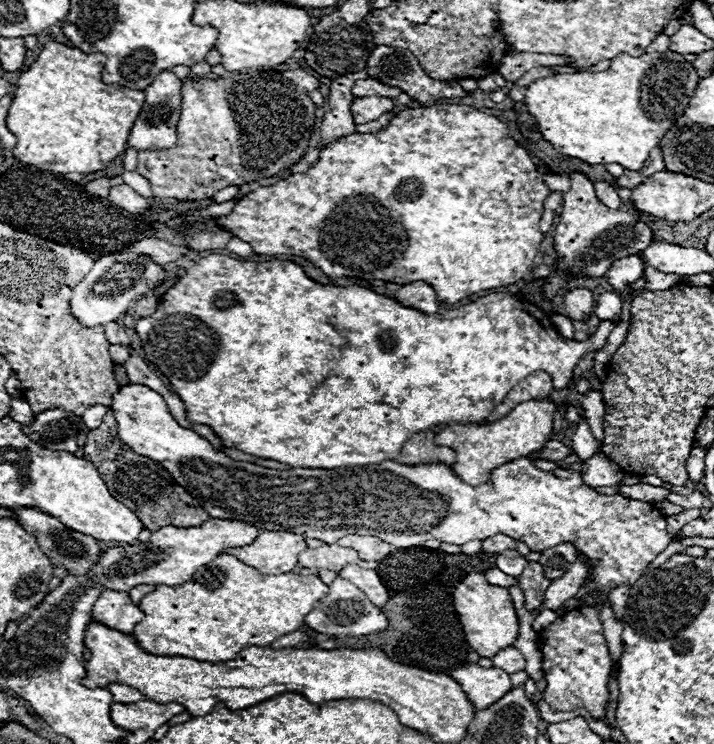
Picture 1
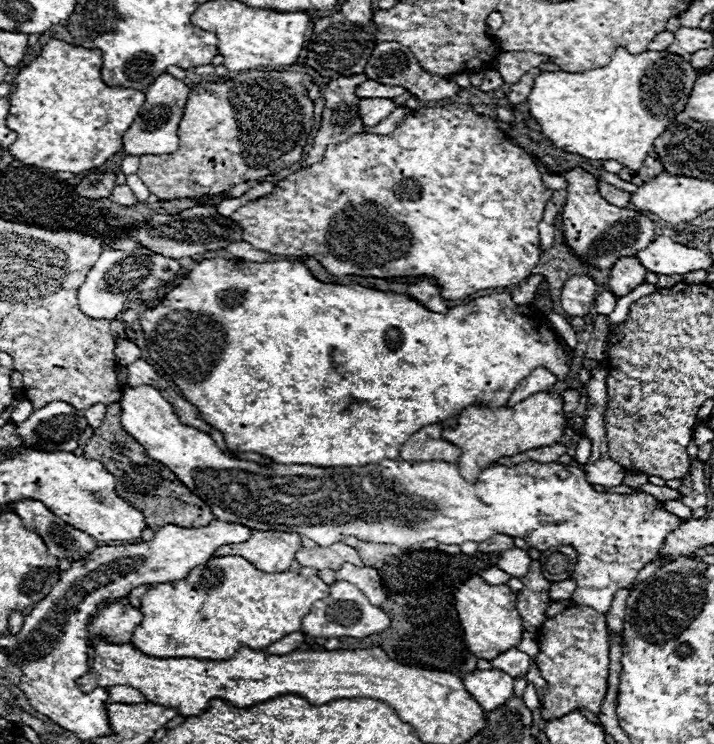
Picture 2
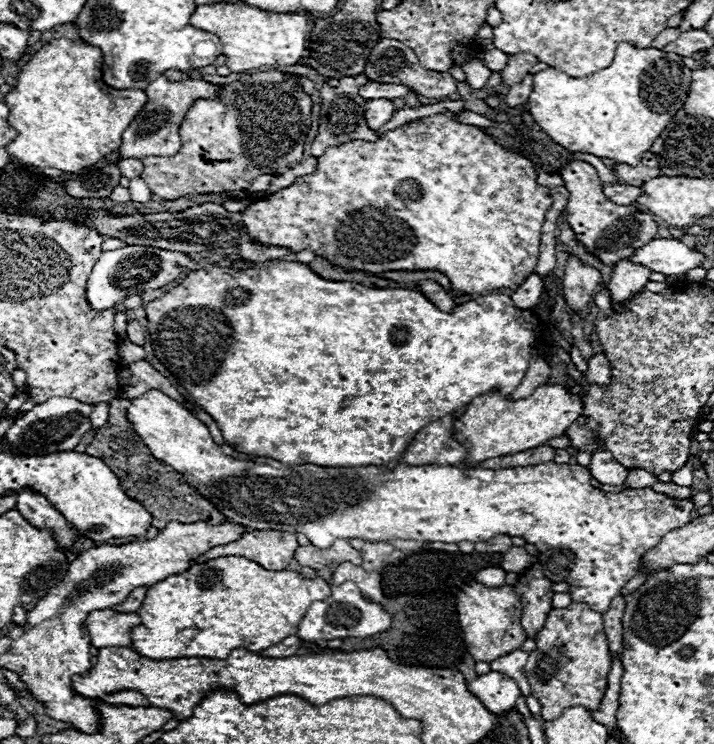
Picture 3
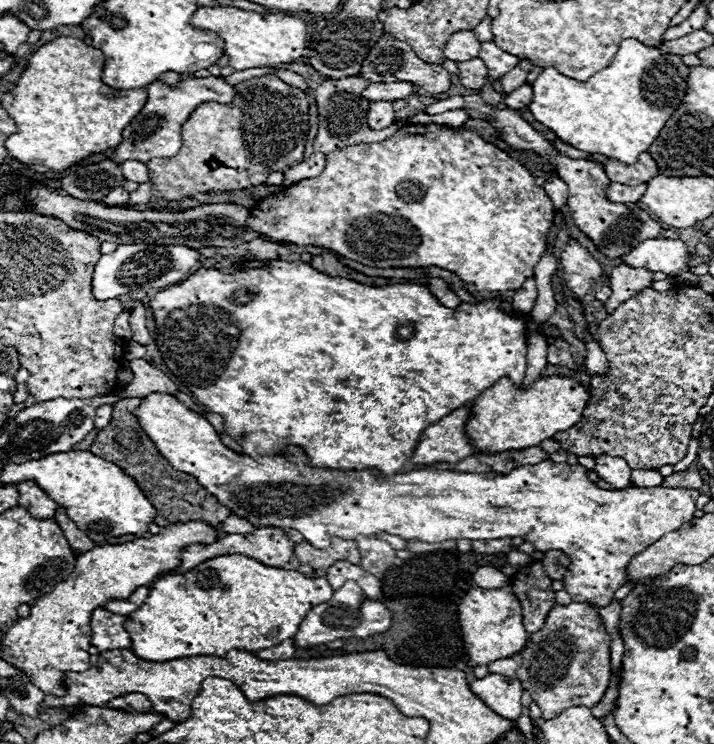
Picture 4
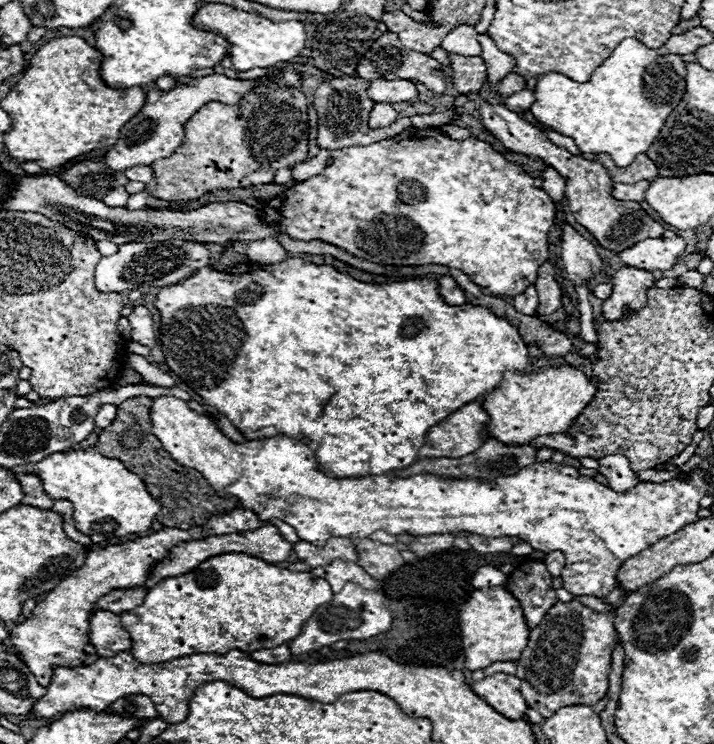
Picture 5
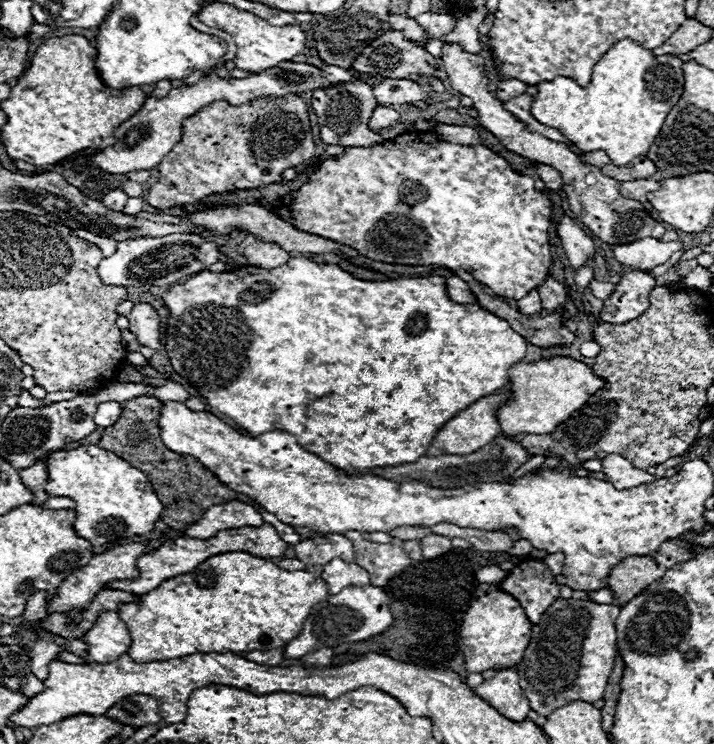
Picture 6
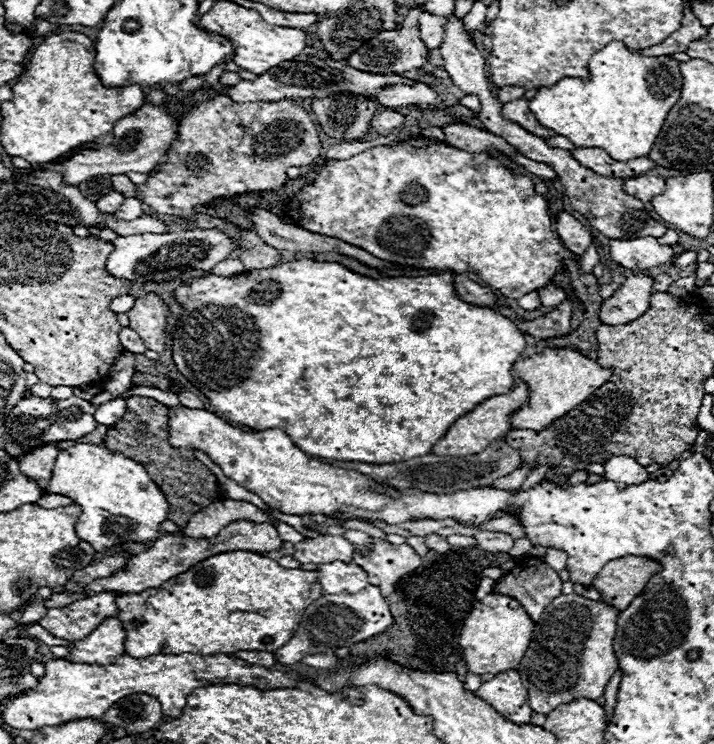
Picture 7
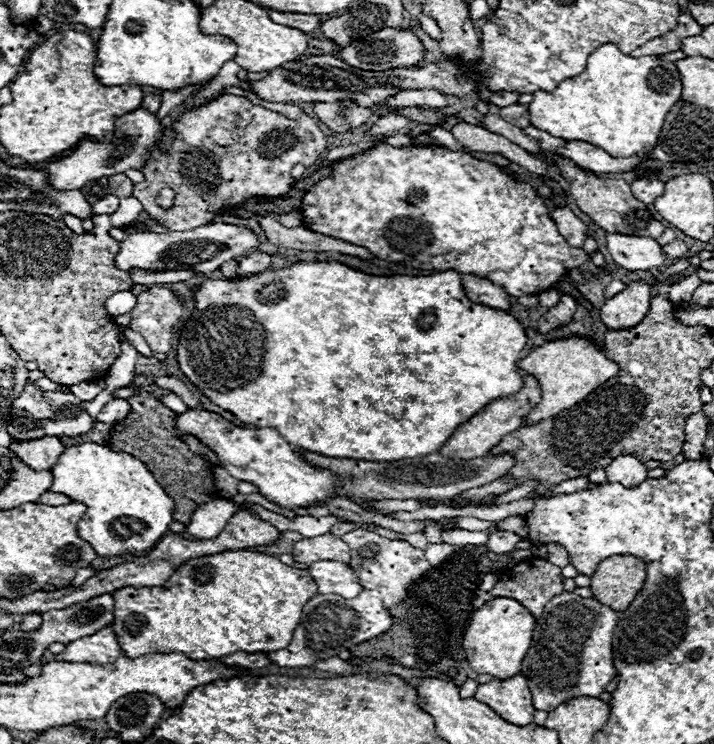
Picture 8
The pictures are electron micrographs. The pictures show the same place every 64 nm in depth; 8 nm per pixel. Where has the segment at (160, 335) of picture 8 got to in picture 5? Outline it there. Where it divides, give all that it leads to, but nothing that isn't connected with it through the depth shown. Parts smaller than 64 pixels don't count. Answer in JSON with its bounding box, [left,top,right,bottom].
[128,306,156,348]

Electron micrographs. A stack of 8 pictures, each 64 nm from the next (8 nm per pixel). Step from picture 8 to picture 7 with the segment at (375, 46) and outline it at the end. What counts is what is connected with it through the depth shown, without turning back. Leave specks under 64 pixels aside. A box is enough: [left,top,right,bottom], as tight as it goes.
[348,16,428,74]

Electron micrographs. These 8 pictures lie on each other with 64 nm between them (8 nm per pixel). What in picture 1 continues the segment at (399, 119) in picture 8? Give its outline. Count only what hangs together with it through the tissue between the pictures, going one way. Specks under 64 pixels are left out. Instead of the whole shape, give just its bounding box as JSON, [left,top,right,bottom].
[352,96,394,124]

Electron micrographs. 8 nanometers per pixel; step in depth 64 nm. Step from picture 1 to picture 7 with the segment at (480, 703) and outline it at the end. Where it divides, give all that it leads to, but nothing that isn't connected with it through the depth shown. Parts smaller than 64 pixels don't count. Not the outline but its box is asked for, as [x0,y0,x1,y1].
[476,670,532,724]

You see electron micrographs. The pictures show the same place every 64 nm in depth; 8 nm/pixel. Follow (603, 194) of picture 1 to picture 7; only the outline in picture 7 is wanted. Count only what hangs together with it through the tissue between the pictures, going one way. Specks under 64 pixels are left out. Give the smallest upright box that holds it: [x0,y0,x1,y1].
[624,176,664,202]

